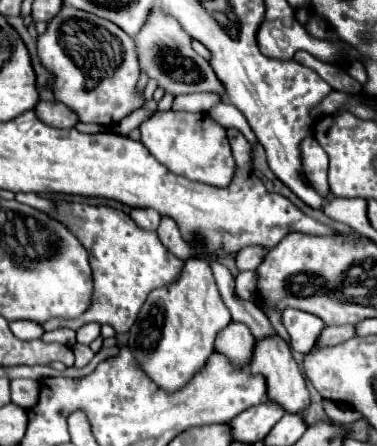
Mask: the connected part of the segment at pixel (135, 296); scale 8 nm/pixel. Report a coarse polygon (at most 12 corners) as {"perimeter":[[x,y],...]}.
{"perimeter":[[56,202],[90,254],[94,294],[74,320],[128,332],[184,262],[108,206]]}

